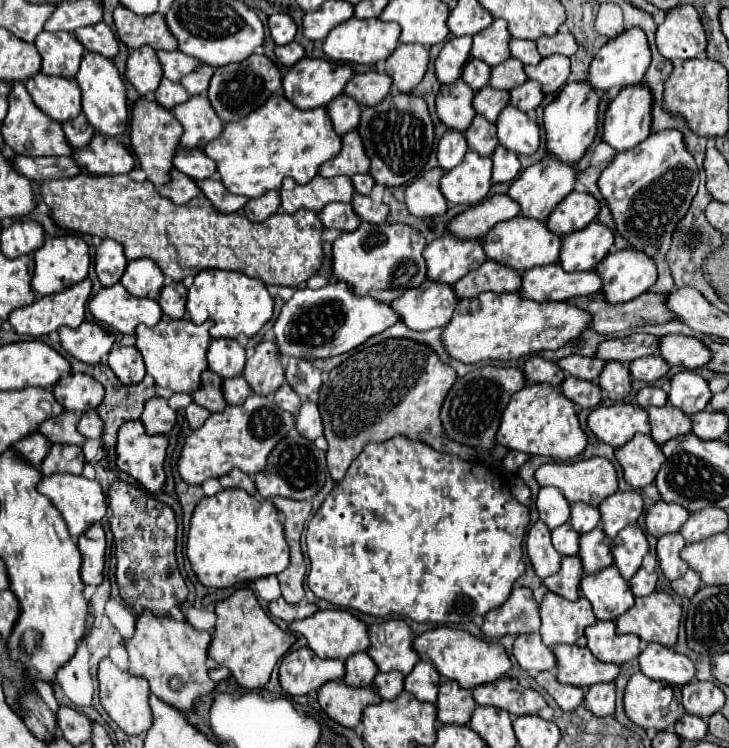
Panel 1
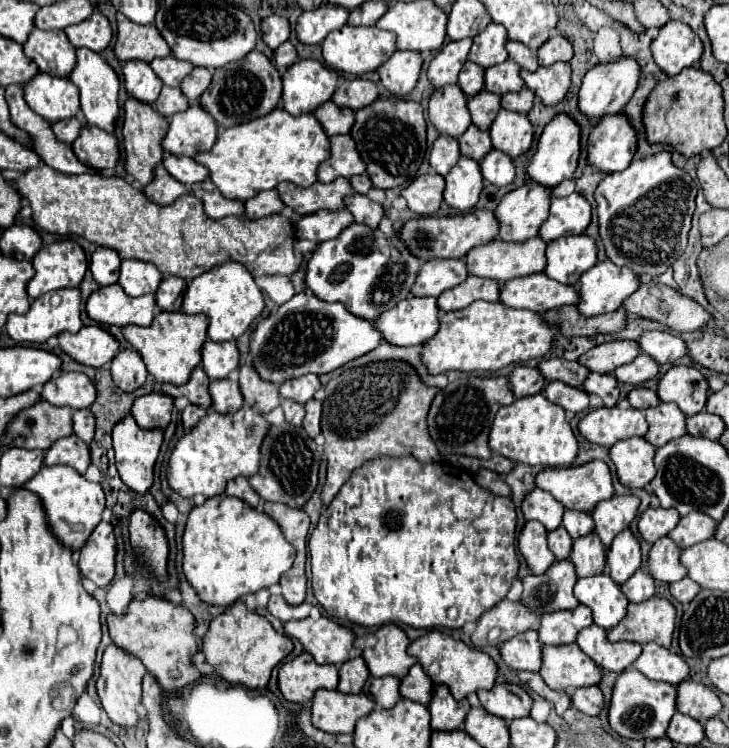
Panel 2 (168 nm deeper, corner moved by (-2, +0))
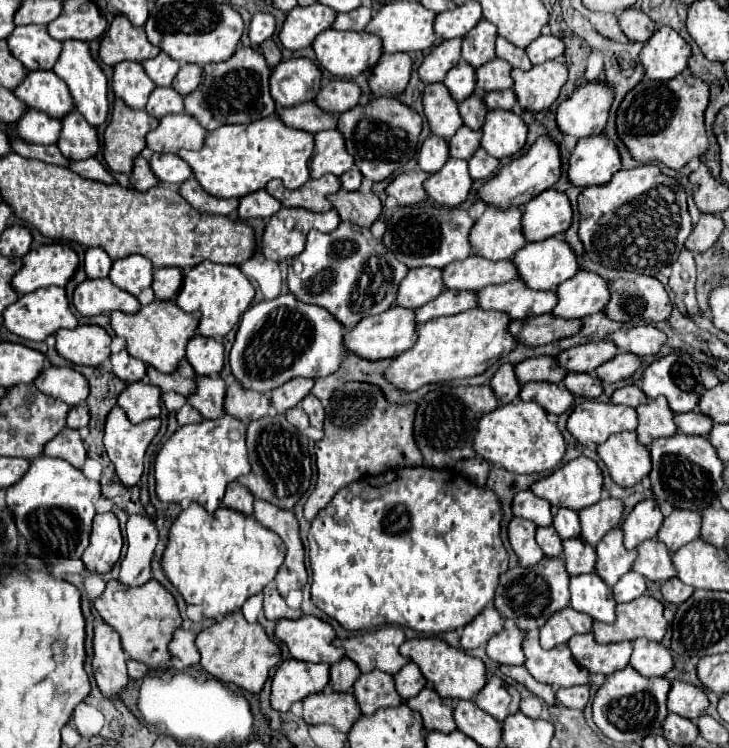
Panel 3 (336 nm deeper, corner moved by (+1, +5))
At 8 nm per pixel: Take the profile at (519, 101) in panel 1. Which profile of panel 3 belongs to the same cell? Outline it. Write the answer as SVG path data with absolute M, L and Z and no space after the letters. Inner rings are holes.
M491 91L491 93L485 93L483 95L483 101L485 101L485 107L487 109L511 109L517 99L513 97L513 91Z

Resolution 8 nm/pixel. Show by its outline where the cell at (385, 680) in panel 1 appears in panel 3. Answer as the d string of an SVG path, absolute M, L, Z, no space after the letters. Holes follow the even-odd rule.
M377 669L363 673L355 681L353 695L363 715L373 715L377 709L383 709L383 707L397 707L403 701L395 691L393 677Z

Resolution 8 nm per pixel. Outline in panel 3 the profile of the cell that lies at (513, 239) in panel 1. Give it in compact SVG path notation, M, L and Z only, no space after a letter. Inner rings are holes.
M467 257L443 269L443 285L453 291L477 291L487 285L513 281L513 265L509 261L481 261L481 257Z

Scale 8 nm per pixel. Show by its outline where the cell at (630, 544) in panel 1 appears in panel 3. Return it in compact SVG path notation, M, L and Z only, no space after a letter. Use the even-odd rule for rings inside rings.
M619 527L611 529L595 547L597 551L597 565L595 571L597 575L609 585L613 587L615 581L619 581L619 577L625 571L631 571L631 565L637 557L637 551L629 551L623 545L623 533Z

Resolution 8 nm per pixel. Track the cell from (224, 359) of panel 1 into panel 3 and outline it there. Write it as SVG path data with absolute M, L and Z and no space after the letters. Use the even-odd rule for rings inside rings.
M199 333L187 343L187 361L197 375L217 375L223 367L223 343L213 337L201 337Z

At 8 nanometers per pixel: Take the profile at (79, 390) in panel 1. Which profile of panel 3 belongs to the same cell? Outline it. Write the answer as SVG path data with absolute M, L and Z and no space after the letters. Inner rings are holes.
M51 365L51 367L43 369L33 383L41 393L51 395L55 399L63 401L63 397L73 397L73 399L65 401L69 407L85 403L85 399L89 395L89 385L87 385L85 377L71 367L53 367Z

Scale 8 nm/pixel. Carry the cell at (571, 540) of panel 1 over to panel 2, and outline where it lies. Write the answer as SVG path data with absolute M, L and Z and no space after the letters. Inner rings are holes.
M564 526L548 532L548 546L554 552L554 556L558 560L566 560L572 554L572 538L568 534L568 530L564 530Z

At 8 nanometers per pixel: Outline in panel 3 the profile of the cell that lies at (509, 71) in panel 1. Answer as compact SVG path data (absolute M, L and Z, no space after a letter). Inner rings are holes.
M493 59L485 65L481 65L479 69L475 69L477 75L477 87L483 91L501 91L501 89L511 89L513 79L511 79L511 65L501 61L501 59Z

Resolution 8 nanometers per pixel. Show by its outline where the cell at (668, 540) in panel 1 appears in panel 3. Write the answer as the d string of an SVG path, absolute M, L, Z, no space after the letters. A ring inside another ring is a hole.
M657 539L643 541L637 547L637 551L639 551L639 555L633 563L633 571L643 575L645 579L657 581L657 583L665 583L675 577L671 555L665 549L665 545L661 545Z

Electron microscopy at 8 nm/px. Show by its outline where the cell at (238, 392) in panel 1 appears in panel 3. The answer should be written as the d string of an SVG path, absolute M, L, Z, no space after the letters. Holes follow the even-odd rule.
M195 377L195 393L187 397L187 403L193 405L205 419L221 417L221 405L225 401L225 381L215 377Z

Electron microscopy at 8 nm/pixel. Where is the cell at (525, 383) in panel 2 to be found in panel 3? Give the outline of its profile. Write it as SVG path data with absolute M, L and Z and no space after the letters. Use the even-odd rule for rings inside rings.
M503 363L497 373L493 375L491 379L491 389L497 397L497 401L501 401L501 405L507 405L511 401L515 401L519 397L519 391L521 391L521 385L513 373L513 365L509 363Z

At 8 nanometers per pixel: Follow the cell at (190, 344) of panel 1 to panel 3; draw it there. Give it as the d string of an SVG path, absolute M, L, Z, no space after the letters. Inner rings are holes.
M159 301L141 307L137 313L123 313L113 311L111 313L111 327L115 335L123 337L127 341L127 351L141 359L143 363L153 365L161 373L173 373L179 359L185 357L185 345L193 337L197 329L199 313L185 313L177 307L175 301Z

